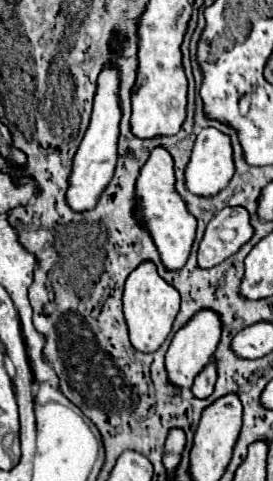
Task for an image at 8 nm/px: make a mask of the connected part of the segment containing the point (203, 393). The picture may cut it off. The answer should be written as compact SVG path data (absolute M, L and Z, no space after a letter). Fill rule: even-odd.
M207 365L195 379L193 387L191 387L191 393L193 397L197 399L205 399L213 393L213 385L215 385L215 379L217 379L217 371L213 365Z

